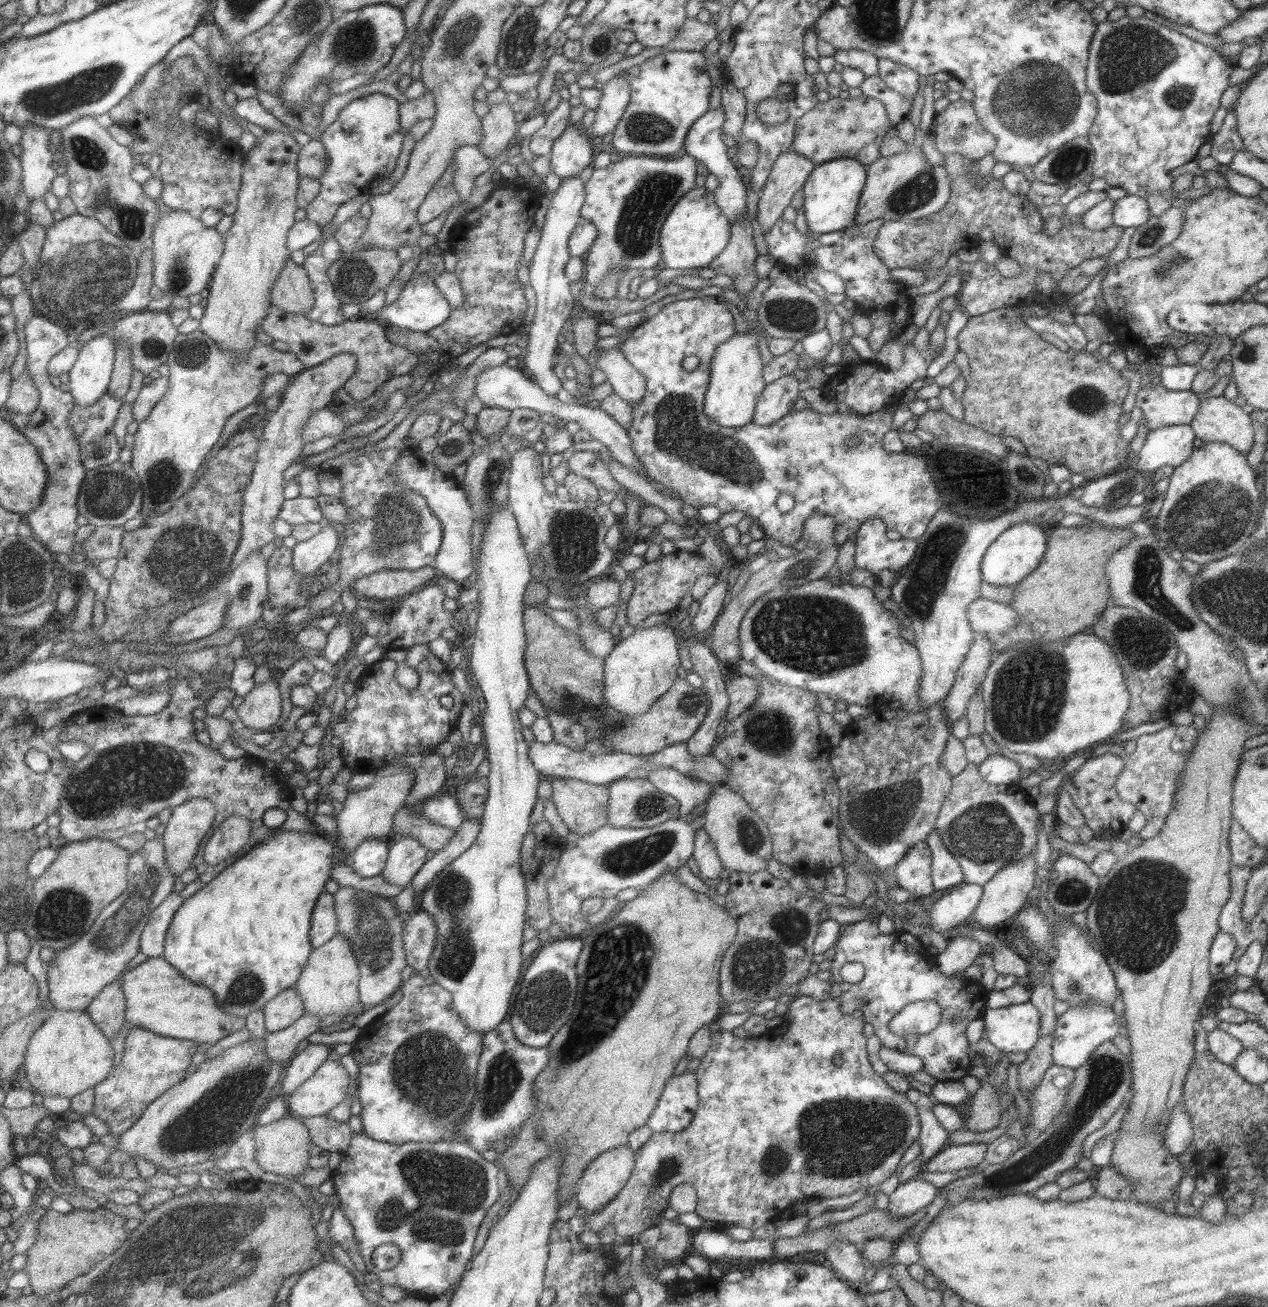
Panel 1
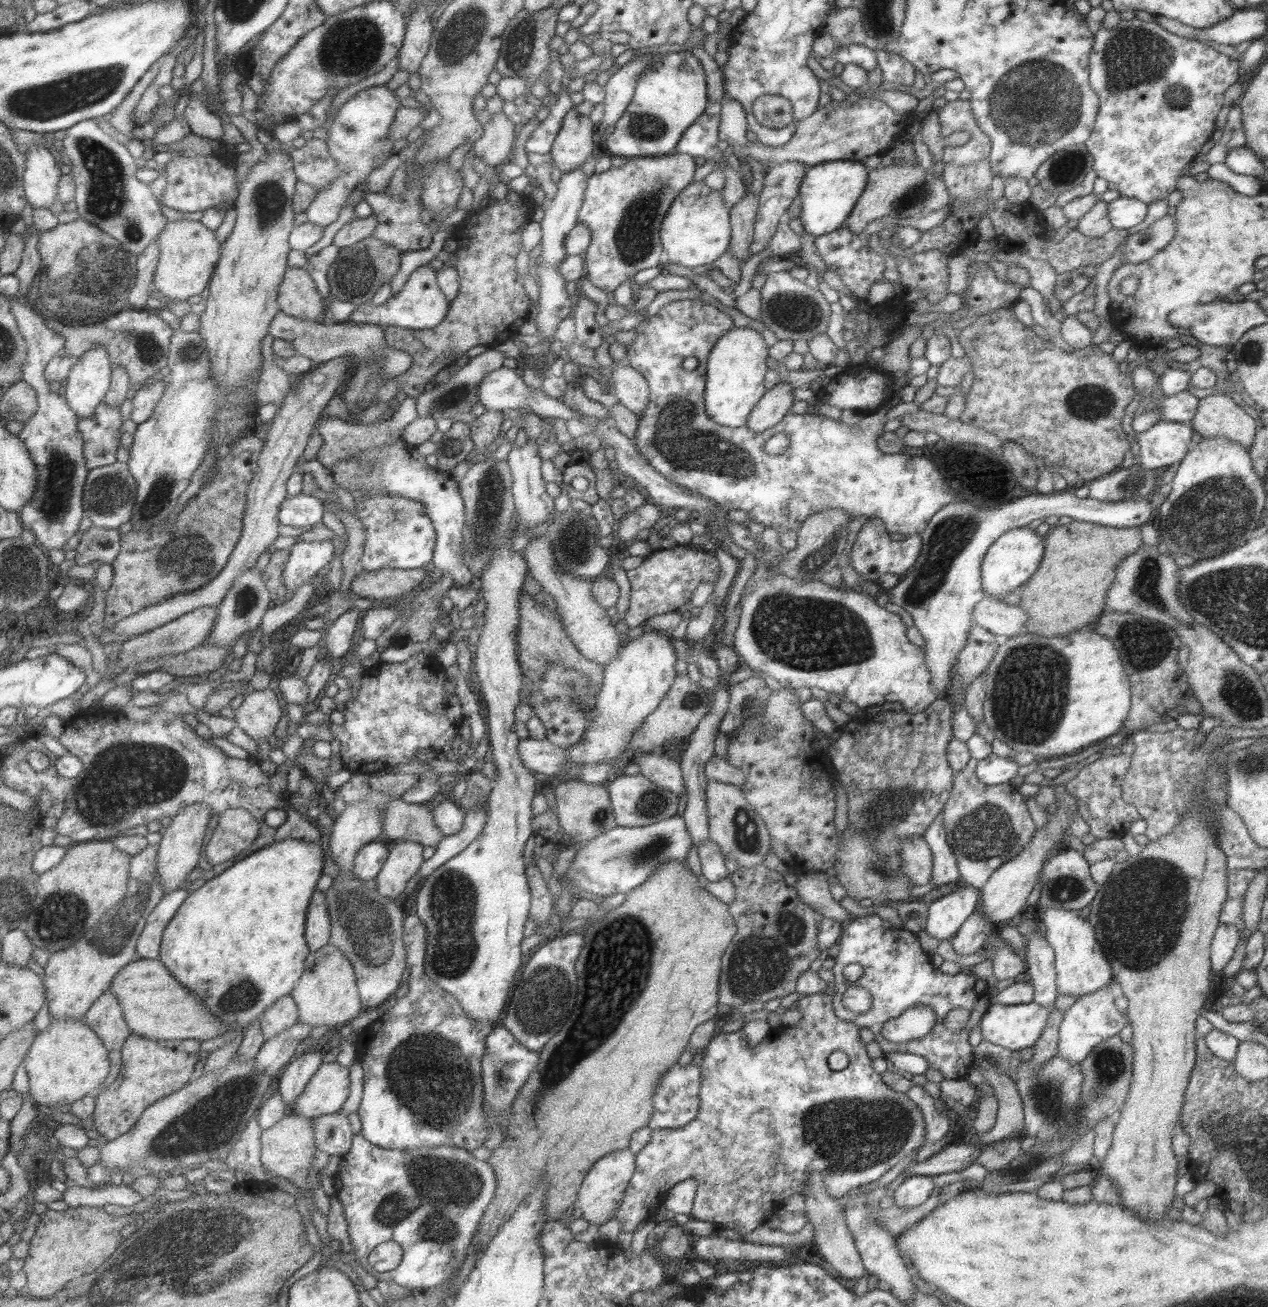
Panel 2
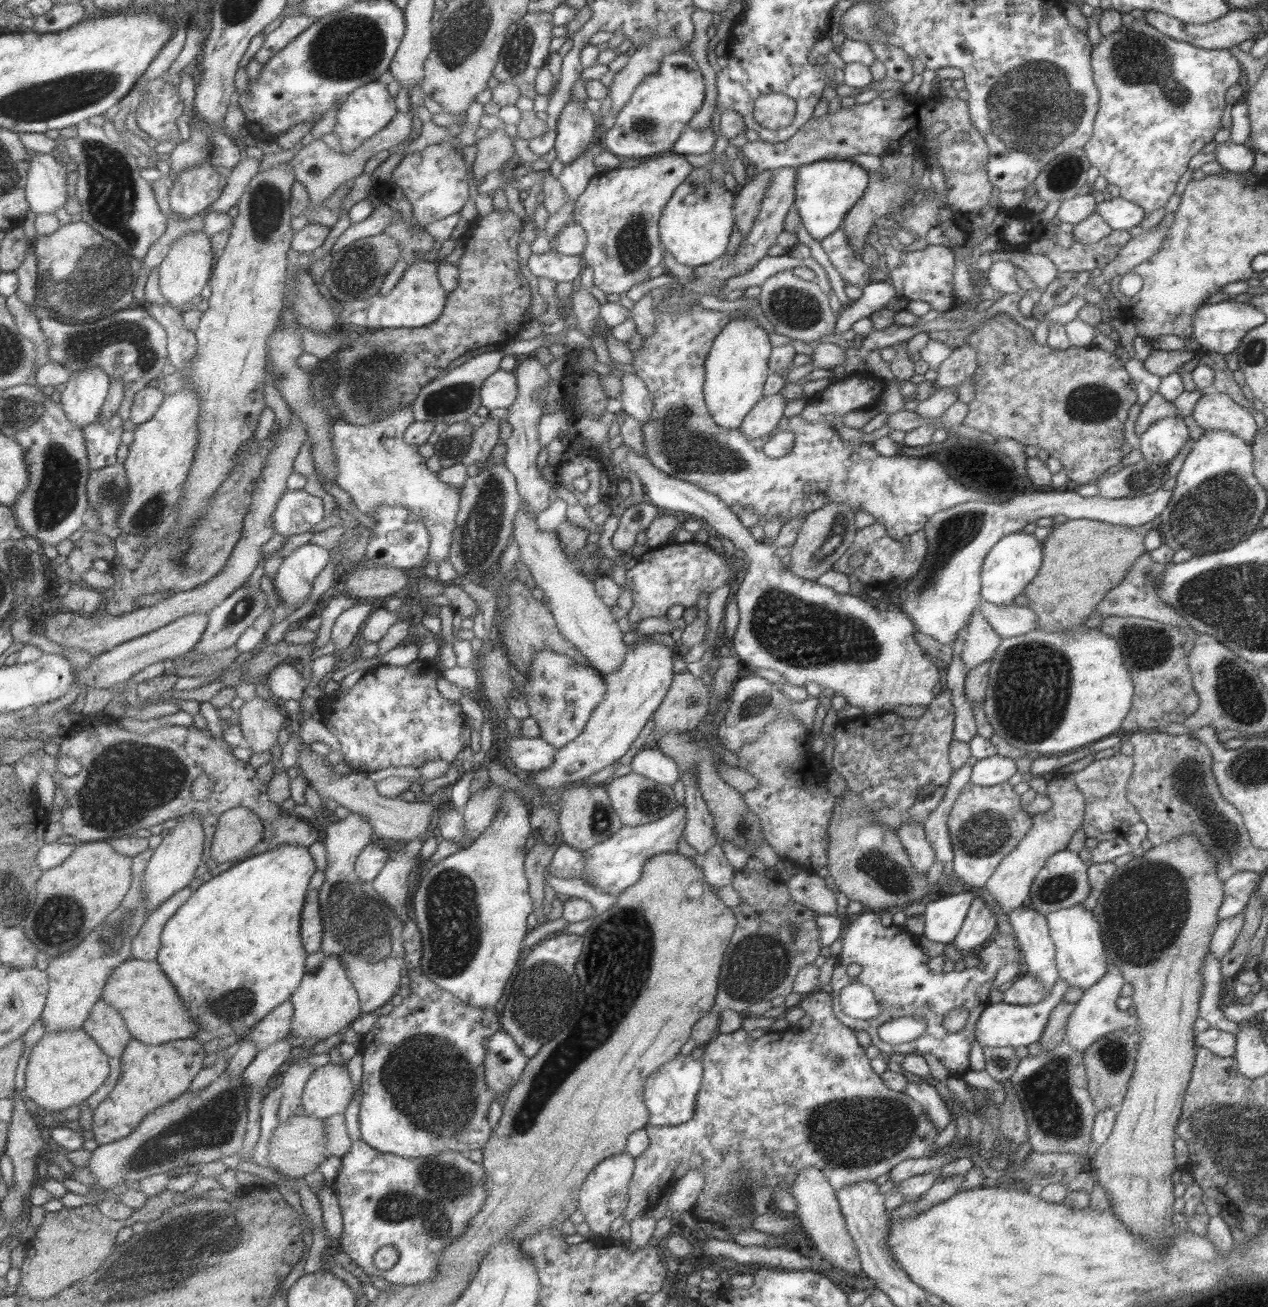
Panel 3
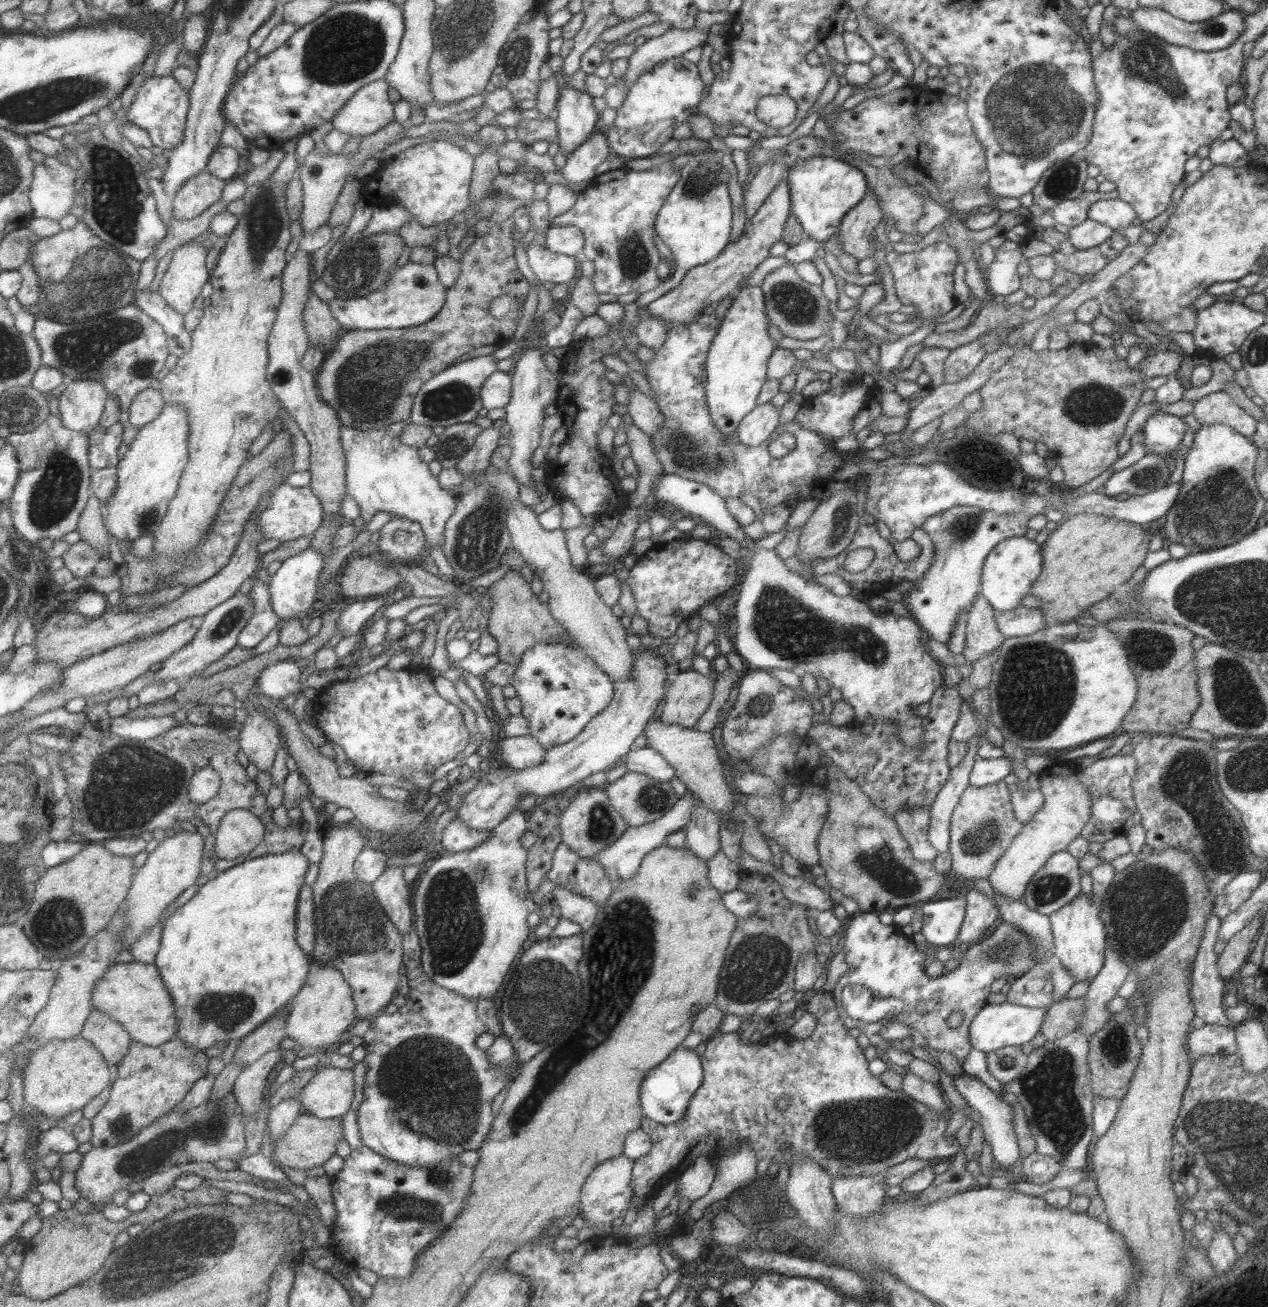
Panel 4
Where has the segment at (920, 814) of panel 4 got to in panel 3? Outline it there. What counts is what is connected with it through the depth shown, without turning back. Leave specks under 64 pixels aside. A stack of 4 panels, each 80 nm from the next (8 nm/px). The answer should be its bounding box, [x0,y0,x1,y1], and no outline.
[895,823,935,876]

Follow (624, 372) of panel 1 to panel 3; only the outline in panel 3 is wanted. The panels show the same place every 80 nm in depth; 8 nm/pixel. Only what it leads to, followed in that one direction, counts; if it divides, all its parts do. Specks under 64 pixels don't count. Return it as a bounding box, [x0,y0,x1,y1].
[619,373,653,425]

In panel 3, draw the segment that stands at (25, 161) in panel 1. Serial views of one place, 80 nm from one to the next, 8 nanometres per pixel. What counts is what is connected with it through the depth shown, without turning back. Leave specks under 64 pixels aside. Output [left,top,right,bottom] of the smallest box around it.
[26,152,69,214]

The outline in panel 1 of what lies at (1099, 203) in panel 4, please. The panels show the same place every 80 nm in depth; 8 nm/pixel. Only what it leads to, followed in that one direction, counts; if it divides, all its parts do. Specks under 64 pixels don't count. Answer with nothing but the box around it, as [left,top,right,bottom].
[1111,194,1149,229]

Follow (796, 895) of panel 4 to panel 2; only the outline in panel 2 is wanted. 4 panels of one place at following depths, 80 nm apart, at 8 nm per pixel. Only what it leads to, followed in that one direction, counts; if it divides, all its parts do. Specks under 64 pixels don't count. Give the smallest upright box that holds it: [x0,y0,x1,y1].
[794,871,853,923]

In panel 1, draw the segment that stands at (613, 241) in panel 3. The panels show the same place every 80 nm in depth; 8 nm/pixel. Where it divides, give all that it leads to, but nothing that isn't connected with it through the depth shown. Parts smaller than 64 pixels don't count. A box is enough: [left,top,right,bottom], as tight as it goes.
[579,154,695,288]

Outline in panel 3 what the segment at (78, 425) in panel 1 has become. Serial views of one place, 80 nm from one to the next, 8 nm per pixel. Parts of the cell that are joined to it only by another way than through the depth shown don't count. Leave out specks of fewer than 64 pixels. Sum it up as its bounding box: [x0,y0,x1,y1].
[83,414,125,470]

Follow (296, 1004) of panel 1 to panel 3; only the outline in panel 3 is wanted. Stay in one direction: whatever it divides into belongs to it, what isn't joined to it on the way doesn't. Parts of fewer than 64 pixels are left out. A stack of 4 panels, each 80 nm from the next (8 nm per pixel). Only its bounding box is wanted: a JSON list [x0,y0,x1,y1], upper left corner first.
[247,1000,295,1051]

